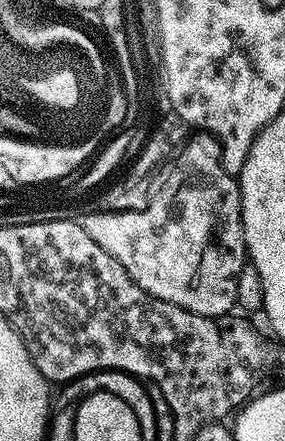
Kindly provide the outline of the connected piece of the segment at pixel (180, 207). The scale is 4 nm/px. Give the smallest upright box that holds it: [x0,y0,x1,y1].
[79,144,246,317]

